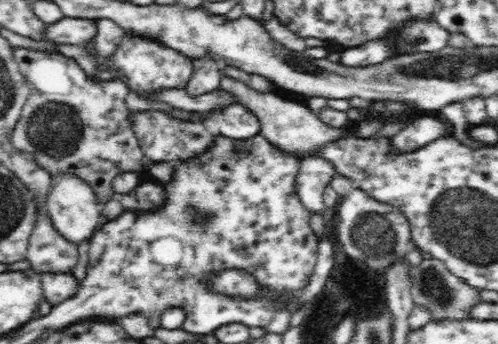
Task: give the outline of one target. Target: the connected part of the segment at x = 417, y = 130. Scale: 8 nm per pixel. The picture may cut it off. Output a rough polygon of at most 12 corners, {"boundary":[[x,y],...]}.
{"boundary":[[436,115],[413,119],[391,142],[413,152],[450,132]]}

